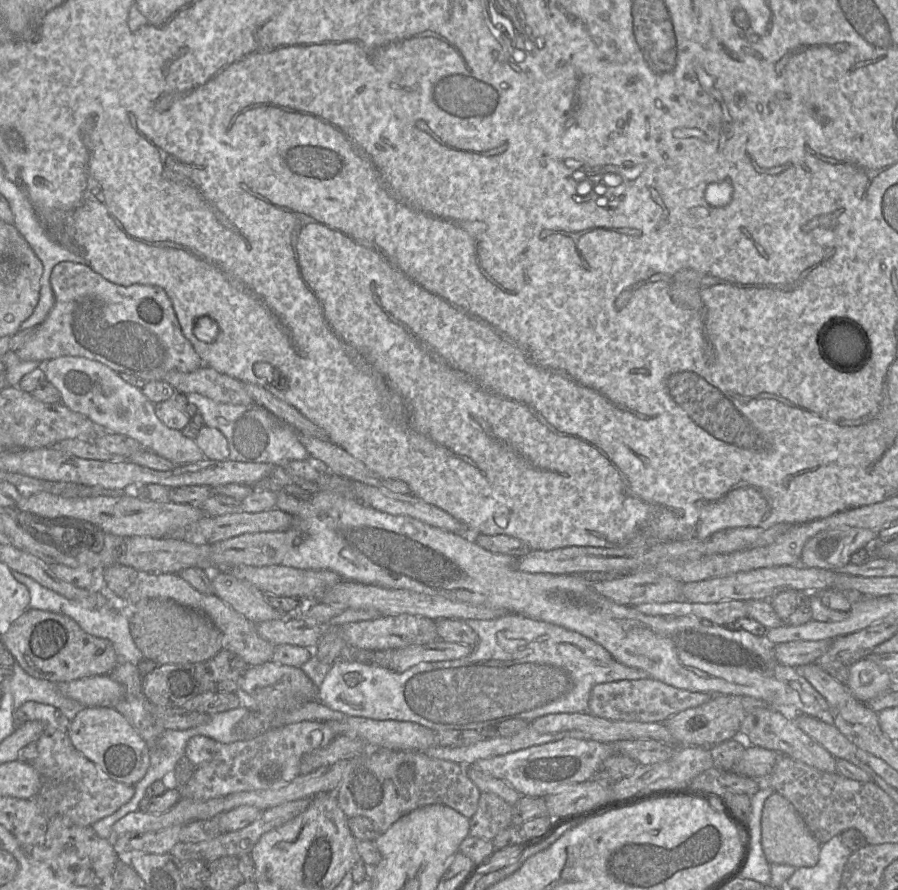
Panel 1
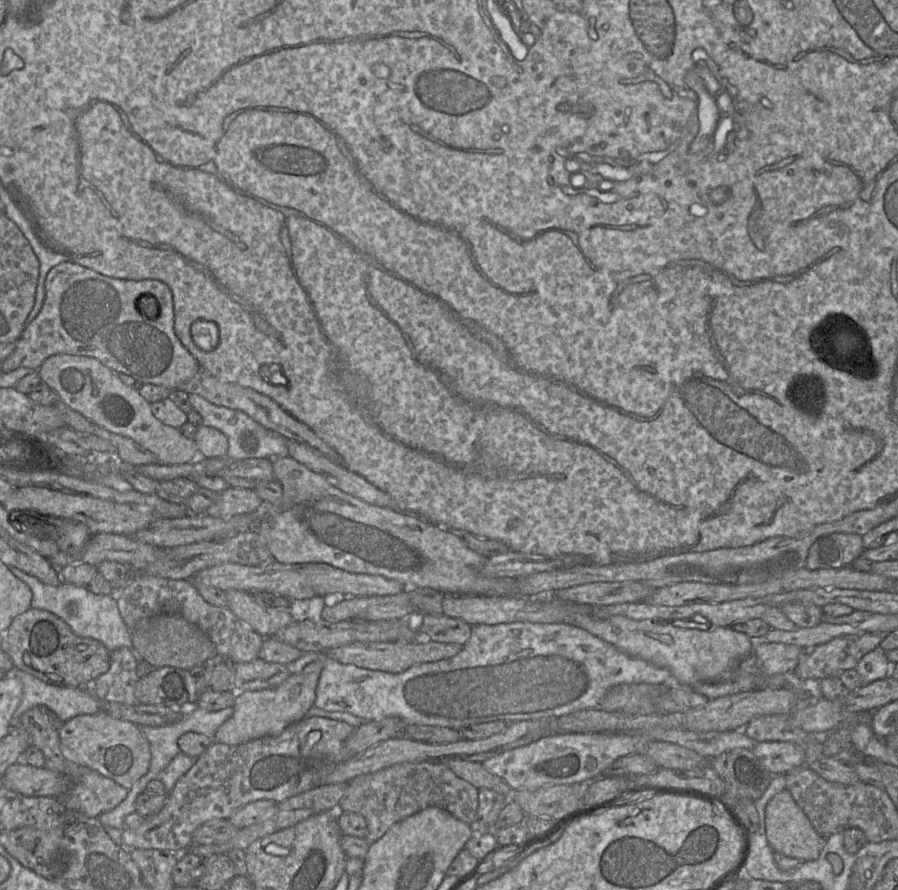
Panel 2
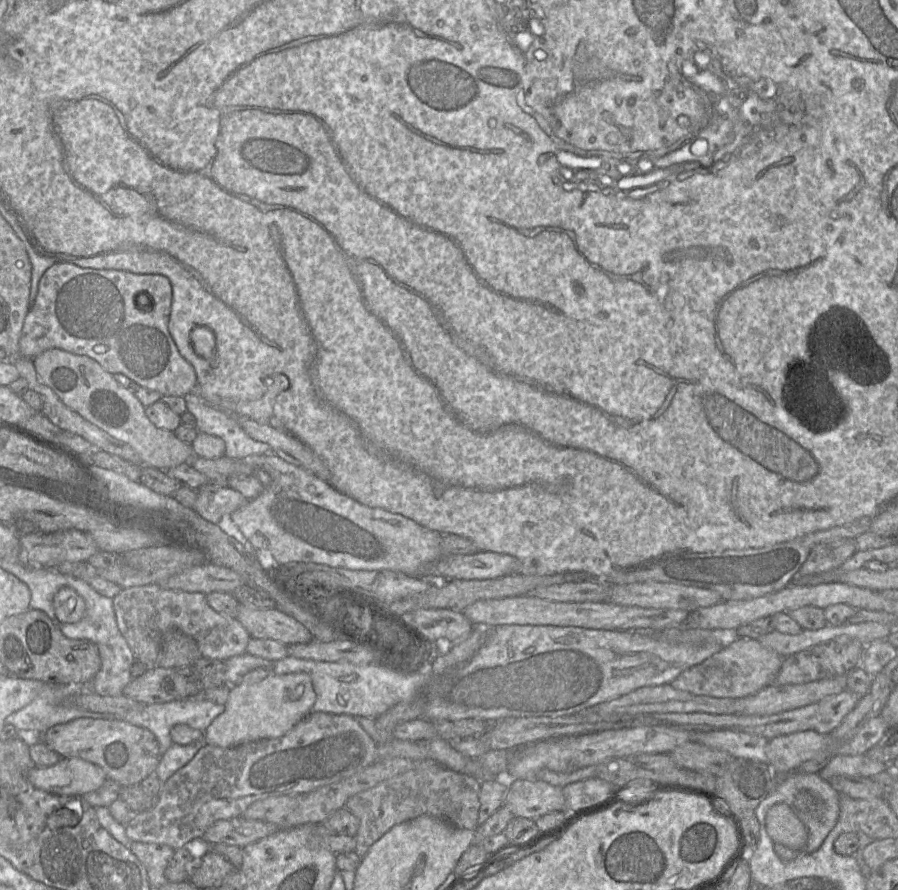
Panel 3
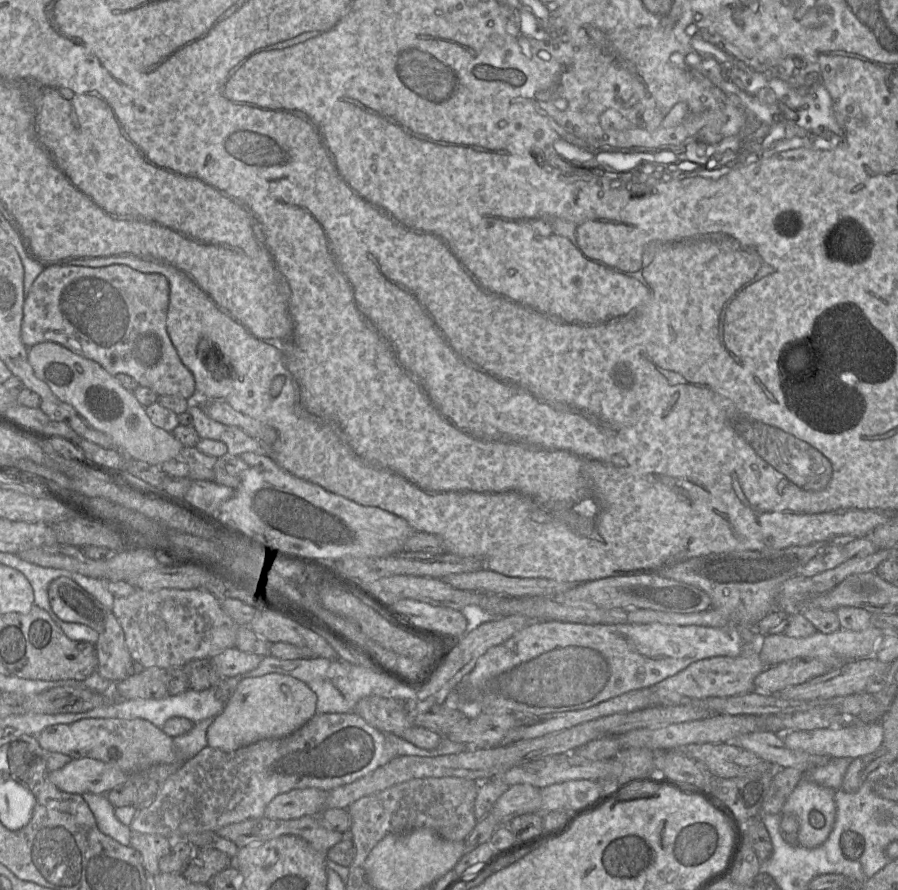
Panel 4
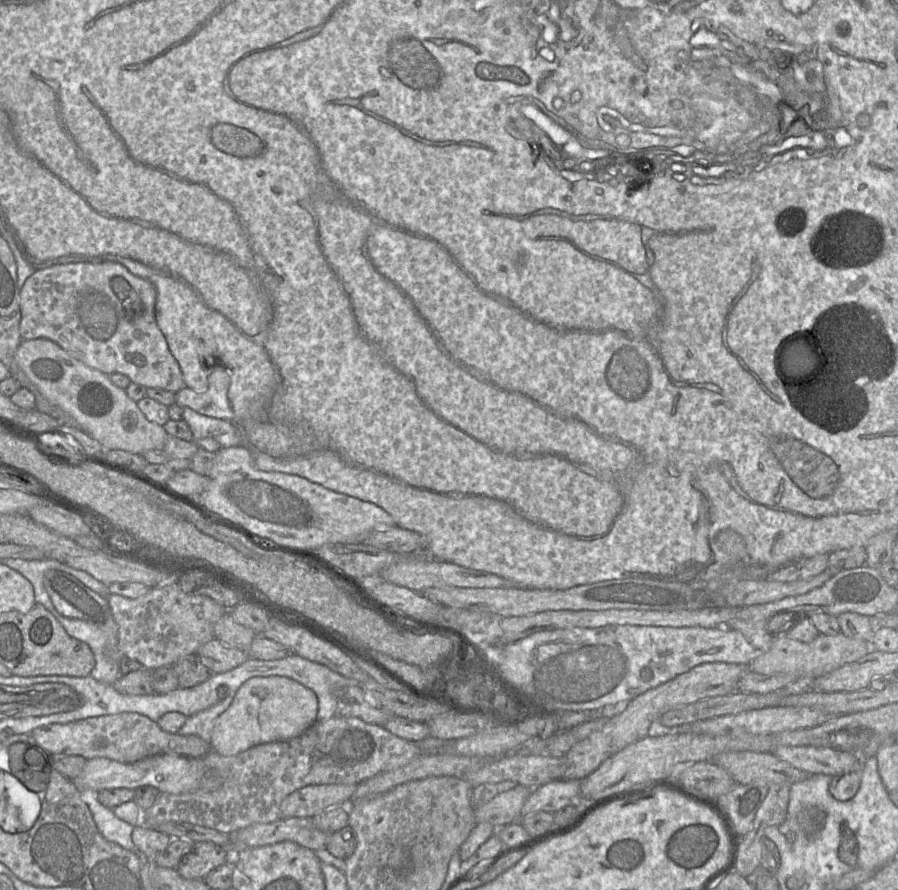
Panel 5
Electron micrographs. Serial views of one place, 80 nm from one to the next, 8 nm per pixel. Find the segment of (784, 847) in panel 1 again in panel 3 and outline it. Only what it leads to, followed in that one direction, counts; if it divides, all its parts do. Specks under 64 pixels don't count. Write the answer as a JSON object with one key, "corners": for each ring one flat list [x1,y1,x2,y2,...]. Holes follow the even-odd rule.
{"corners":[[774,804,765,818,767,834,774,843,781,843,794,851,805,851,807,828,790,805]]}

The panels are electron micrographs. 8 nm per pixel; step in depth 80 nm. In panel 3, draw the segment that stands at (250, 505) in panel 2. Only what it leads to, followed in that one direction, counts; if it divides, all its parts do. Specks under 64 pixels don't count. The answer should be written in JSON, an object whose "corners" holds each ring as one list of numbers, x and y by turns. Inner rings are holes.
{"corners":[[207,483,197,489,197,499,193,508,204,519,217,524,224,515,231,515,247,501,240,492,229,486]]}

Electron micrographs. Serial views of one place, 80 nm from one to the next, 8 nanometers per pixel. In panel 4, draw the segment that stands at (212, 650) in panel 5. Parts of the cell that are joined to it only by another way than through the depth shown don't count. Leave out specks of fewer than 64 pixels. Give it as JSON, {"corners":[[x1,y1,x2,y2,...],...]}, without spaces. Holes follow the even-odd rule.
{"corners":[[234,647,210,658,210,661,221,677,229,678,254,670,262,659,259,655,243,652]]}

